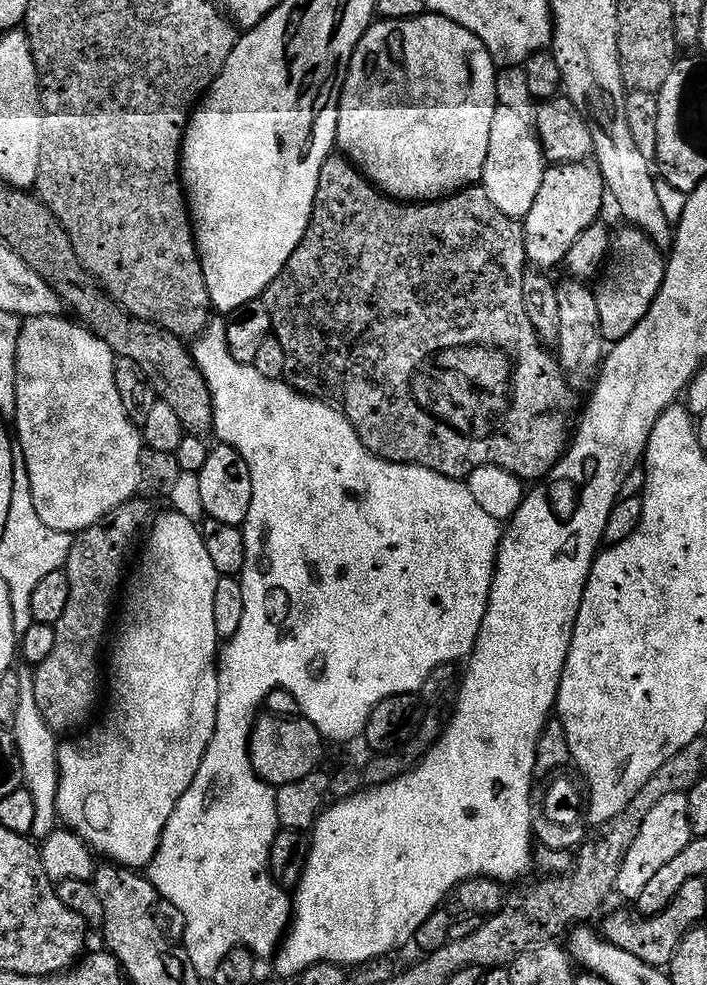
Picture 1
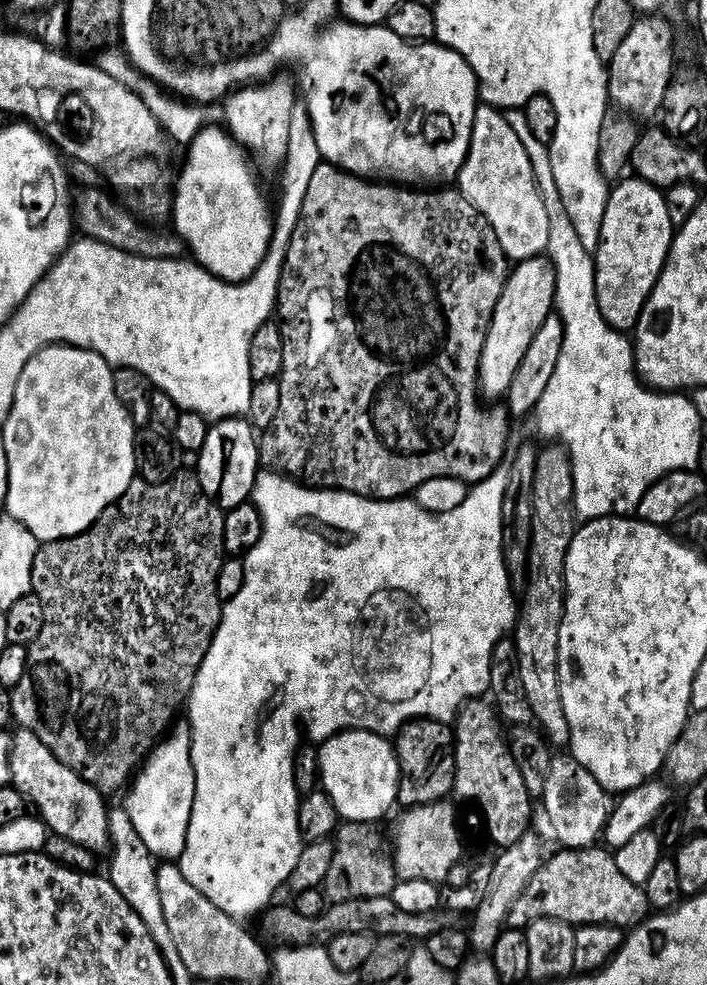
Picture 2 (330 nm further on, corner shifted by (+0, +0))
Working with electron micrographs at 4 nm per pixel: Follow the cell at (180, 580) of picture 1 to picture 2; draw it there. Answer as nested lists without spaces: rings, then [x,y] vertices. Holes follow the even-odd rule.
[[[177,723],[152,749],[127,792],[126,807],[130,822],[134,822],[134,830],[138,830],[138,838],[146,842],[153,857],[164,862],[179,861],[186,846],[190,814],[194,810],[196,797],[196,775],[192,765],[192,729],[187,723]]]

